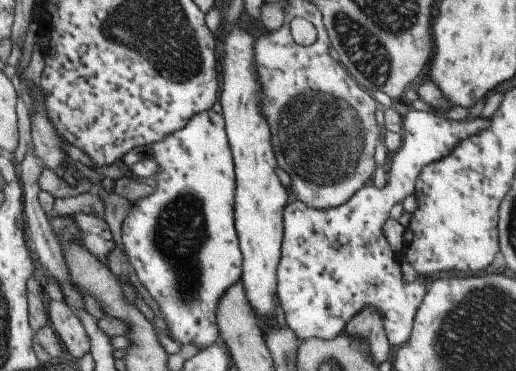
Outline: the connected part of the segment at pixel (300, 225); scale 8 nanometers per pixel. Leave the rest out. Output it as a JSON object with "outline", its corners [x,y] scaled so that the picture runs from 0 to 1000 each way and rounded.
{"outline":[[[798,291],[779,321],[777,383],[769,404],[758,415],[754,477],[744,504],[703,499],[674,542],[640,563],[605,563],[581,542],[554,550],[547,563],[548,636],[543,698],[535,714],[535,795],[554,881],[574,903],[574,914],[579,919],[597,911],[643,914],[665,892],[680,854],[713,822],[736,844],[748,914],[760,935],[764,930],[775,935],[791,919],[802,846],[826,795],[826,779],[810,749],[793,763],[779,752],[773,704],[740,628],[740,606],[754,588],[762,553],[779,547],[793,526],[802,526],[806,477],[820,450],[872,412],[901,367],[942,348],[946,337],[948,318],[922,315],[909,329],[874,326],[837,310],[835,302]]]}

